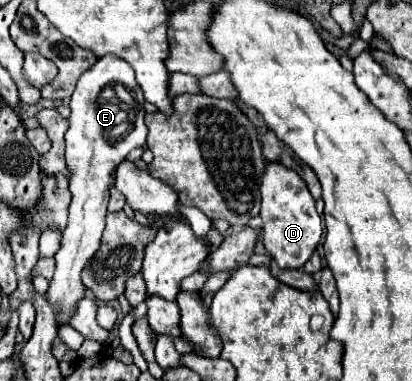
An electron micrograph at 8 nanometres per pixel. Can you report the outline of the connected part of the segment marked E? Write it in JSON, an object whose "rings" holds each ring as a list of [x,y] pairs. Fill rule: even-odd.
{"rings":[[[116,56],[98,58],[98,62],[80,76],[76,90],[70,100],[70,128],[66,132],[66,166],[70,178],[70,218],[62,232],[60,248],[56,252],[56,270],[46,290],[46,300],[52,304],[58,326],[70,324],[76,304],[84,298],[86,286],[80,280],[80,272],[86,262],[98,252],[100,238],[104,230],[106,206],[110,188],[114,186],[116,166],[134,150],[146,144],[146,124],[144,124],[144,94],[136,84],[134,70],[128,62]],[[126,88],[126,96],[118,96],[114,90]]]}

